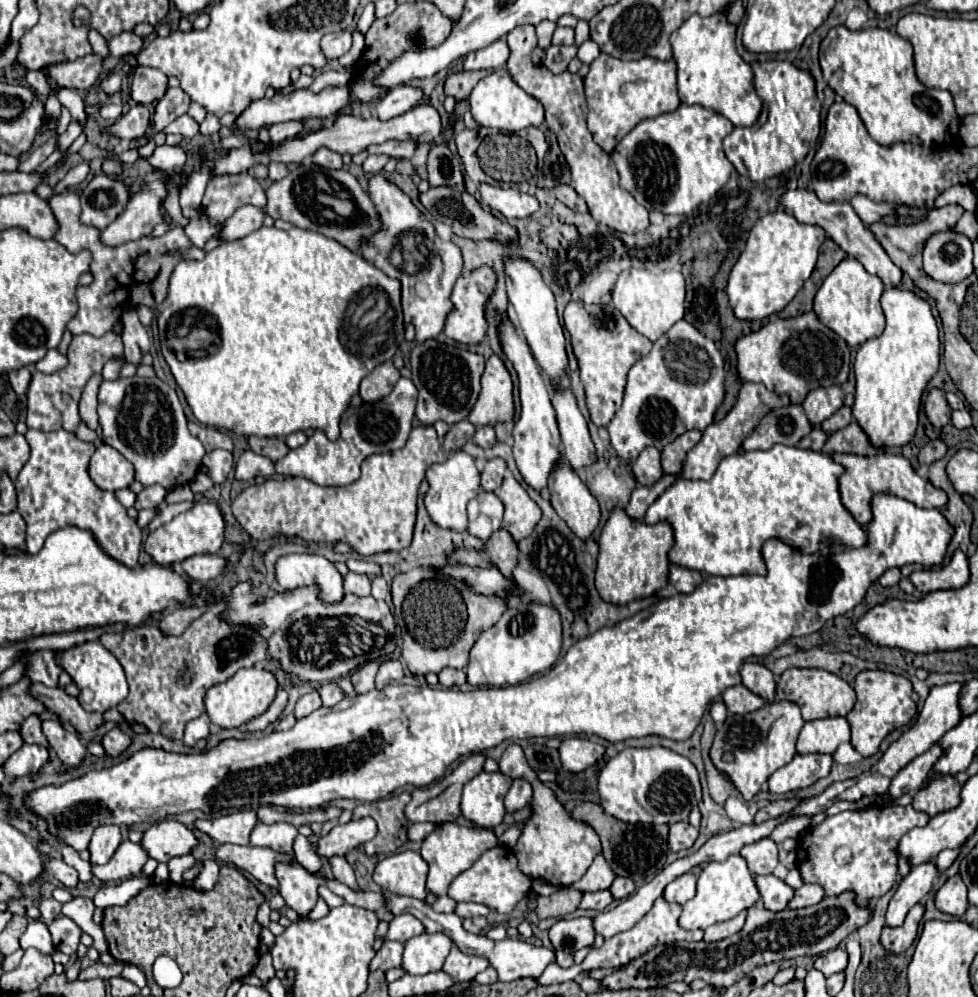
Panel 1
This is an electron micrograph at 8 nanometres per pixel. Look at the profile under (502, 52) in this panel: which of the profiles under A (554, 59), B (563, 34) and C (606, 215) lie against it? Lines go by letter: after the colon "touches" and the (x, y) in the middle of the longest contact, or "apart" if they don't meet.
A: apart
B: apart
C: touches (508, 49)

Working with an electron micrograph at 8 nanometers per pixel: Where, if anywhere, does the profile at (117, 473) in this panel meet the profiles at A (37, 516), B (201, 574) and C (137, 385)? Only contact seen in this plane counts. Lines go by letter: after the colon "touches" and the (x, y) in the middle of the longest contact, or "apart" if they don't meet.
A: touches (92, 479)
B: apart
C: touches (123, 456)

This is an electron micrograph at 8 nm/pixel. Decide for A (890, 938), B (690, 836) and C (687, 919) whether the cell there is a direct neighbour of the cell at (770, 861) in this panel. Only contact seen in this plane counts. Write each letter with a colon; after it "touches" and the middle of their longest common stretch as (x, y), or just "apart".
A: apart
B: apart
C: touches (746, 864)

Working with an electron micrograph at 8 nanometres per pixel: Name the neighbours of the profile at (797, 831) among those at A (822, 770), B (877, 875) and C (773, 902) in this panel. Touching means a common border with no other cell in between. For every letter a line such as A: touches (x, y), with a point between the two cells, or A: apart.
A: apart
B: touches (802, 834)
C: apart

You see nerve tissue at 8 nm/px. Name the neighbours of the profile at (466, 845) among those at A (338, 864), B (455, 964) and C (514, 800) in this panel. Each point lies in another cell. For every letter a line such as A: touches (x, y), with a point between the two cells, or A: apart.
A: apart
B: apart
C: apart

